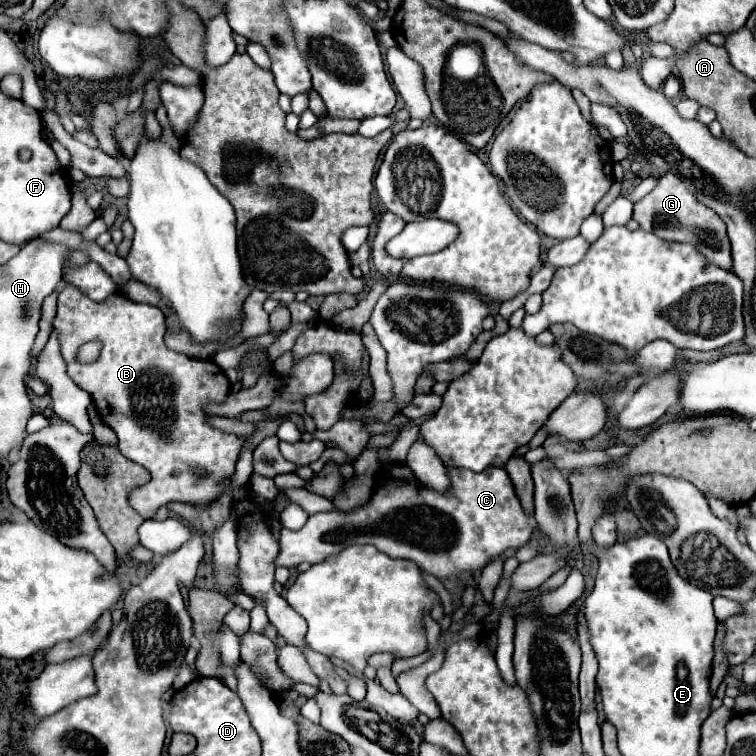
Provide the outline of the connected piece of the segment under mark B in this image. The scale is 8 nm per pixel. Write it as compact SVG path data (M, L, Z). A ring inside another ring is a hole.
M66 285L58 293L58 311L52 321L52 329L58 335L60 353L68 363L68 377L84 391L92 395L94 405L98 407L106 425L118 435L118 449L130 461L142 465L150 473L150 481L134 487L128 495L128 503L144 519L152 519L156 511L170 503L182 501L192 505L210 505L220 495L220 483L224 477L234 473L242 439L216 431L204 423L206 413L202 405L212 401L224 401L230 383L224 371L214 361L194 359L182 353L176 353L164 345L164 315L158 307L136 303L124 293L112 293L104 301L92 301L78 287ZM86 341L100 341L102 351L94 363L80 365L76 363L76 351Z

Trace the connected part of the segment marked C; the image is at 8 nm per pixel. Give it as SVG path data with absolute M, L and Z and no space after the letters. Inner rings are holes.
M388 465L382 469L378 477L378 485L374 489L372 499L368 505L342 513L342 511L330 511L330 513L316 513L308 519L308 523L300 531L282 529L280 531L280 553L274 561L276 567L294 567L302 561L318 563L348 545L374 545L378 551L384 551L390 557L396 559L410 559L420 569L442 577L458 577L460 573L474 573L476 569L482 569L490 557L500 555L504 549L518 549L524 543L530 541L536 521L532 515L526 515L520 507L520 501L514 493L512 481L508 473L502 467L488 467L482 473L474 473L468 469L448 469L448 475L452 479L454 491L450 495L440 495L436 491L426 489L414 479L414 473L408 465Z

